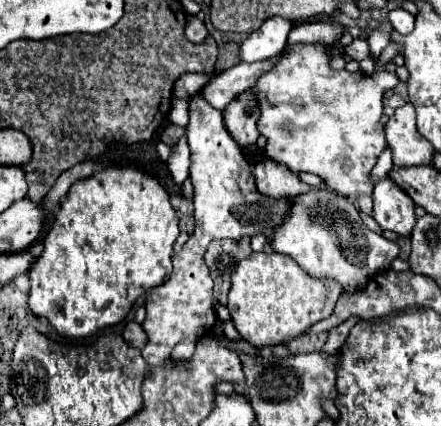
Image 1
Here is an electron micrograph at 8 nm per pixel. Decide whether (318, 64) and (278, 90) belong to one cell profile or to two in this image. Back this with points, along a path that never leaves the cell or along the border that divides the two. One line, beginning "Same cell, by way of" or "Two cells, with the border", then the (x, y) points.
Same cell, by way of (301, 81)

